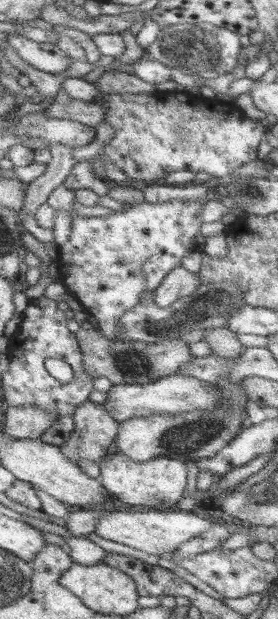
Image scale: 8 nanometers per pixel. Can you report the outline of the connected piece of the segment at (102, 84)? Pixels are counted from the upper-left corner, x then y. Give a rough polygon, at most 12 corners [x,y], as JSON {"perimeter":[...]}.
{"perimeter":[[108,71],[97,81],[102,93],[150,94],[156,86],[135,72]]}

